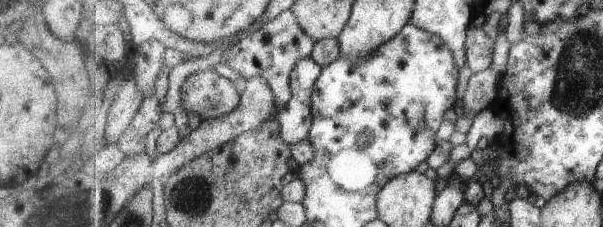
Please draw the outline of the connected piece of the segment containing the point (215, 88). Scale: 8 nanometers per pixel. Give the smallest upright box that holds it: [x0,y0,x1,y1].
[182,68,241,120]

